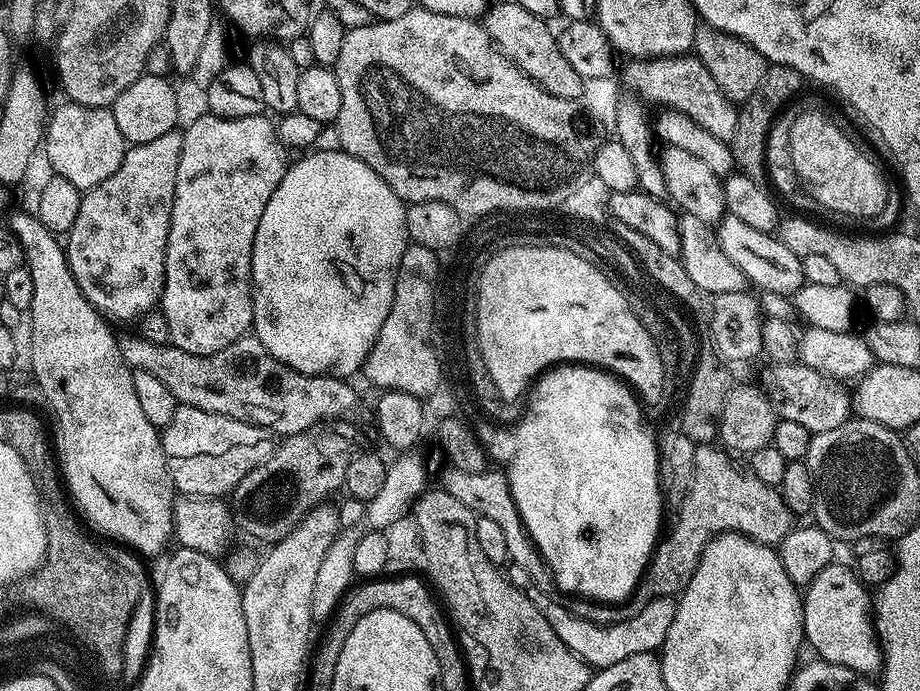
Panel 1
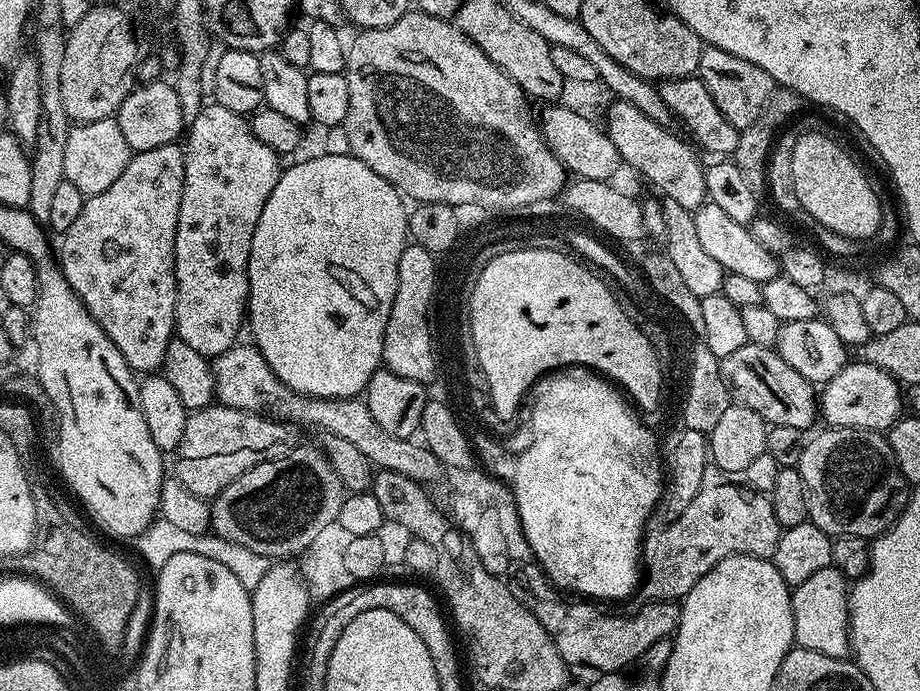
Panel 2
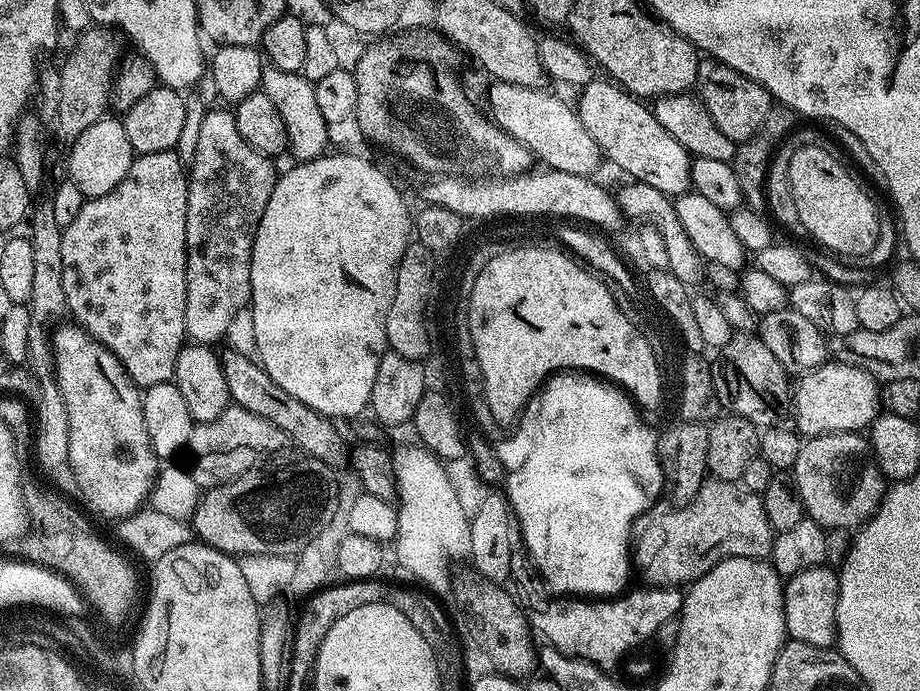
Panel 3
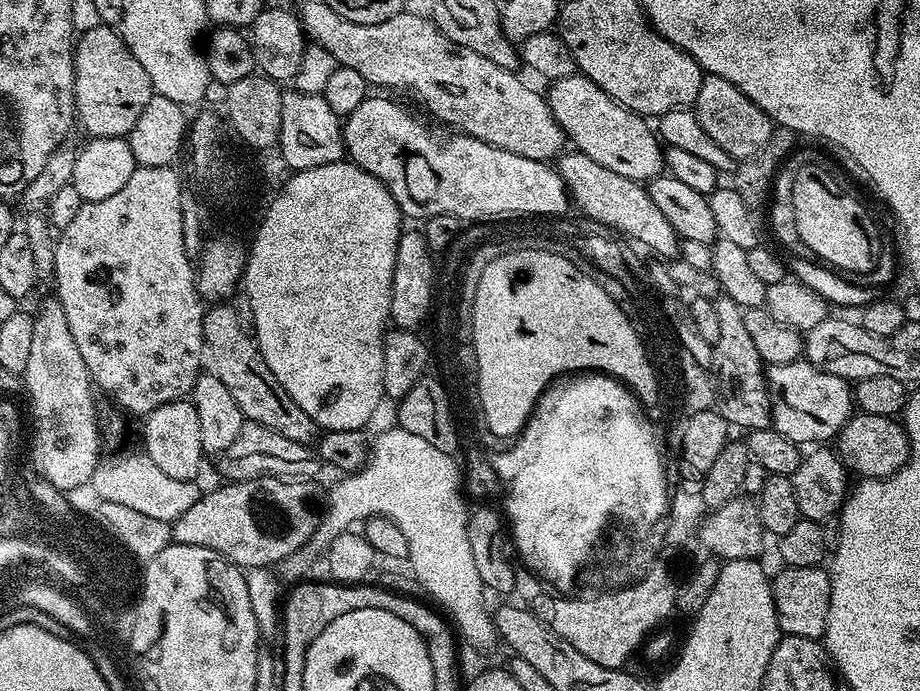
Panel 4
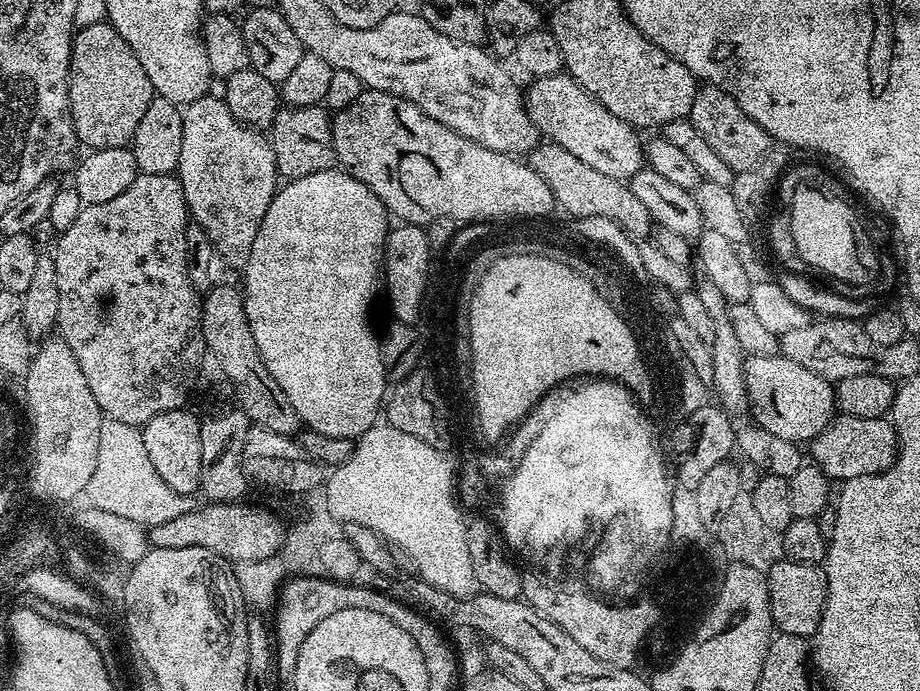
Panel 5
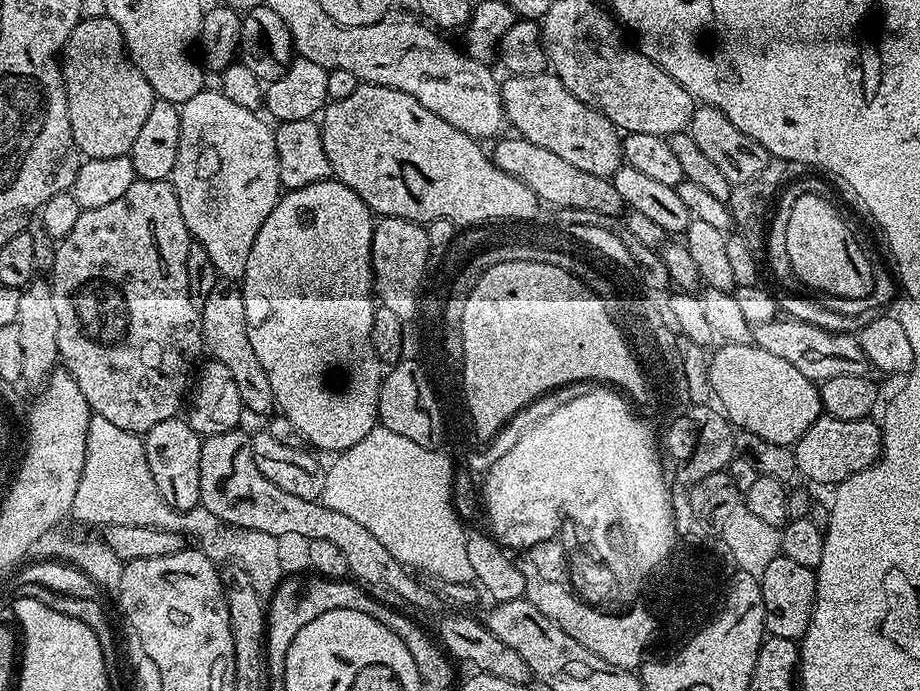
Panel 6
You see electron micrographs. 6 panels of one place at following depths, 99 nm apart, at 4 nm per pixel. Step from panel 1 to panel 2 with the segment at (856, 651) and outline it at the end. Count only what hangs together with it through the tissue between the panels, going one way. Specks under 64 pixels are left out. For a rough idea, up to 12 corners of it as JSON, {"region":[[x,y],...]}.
{"region":[[833,566],[791,593],[795,643],[845,659],[850,581]]}

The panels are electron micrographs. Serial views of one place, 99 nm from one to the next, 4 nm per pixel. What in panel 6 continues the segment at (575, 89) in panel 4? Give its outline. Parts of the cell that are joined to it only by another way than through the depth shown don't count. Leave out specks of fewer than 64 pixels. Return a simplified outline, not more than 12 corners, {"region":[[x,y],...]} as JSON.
{"region":[[555,74],[509,75],[500,96],[523,139],[612,177],[621,133]]}

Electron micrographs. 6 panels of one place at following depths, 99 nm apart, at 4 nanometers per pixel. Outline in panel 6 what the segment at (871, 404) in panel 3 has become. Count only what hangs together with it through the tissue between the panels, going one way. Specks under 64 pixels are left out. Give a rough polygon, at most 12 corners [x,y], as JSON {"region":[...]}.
{"region":[[752,344],[710,356],[737,429],[792,446],[820,419],[819,387]]}

